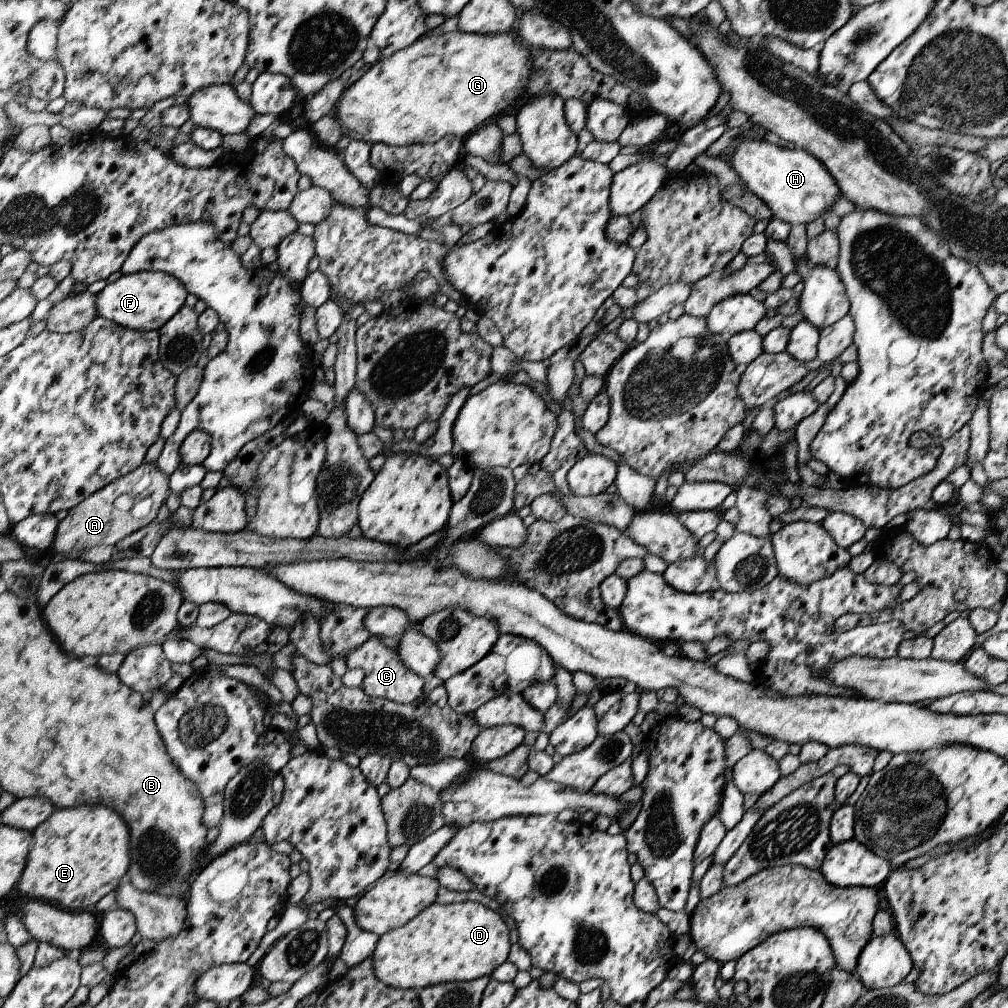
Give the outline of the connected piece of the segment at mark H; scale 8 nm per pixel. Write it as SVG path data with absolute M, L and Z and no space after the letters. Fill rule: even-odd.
M735 137L724 153L731 162L731 168L750 192L758 196L773 214L773 219L781 219L790 225L806 224L818 216L828 216L832 206L841 195L838 184L822 162L808 152L772 144L760 138Z

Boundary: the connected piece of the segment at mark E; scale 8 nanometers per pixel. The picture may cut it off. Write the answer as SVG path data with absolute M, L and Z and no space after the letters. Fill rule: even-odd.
M76 806L76 808L56 809L56 812L41 822L32 831L34 842L16 890L21 898L42 899L57 904L67 911L93 911L93 907L105 894L116 890L120 879L127 874L131 862L131 834L122 818L106 806Z

